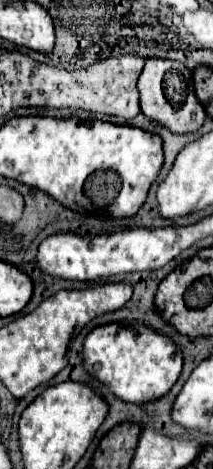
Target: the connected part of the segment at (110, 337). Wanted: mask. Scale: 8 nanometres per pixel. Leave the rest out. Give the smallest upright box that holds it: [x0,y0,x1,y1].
[82,323,182,405]

